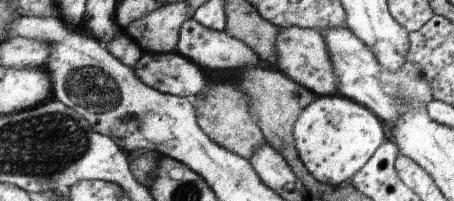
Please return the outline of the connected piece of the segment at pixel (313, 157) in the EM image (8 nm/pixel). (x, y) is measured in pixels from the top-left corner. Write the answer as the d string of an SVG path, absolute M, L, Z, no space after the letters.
M340 94L314 99L295 126L295 141L303 163L317 181L329 185L350 180L382 146L384 138L384 126L370 109Z

